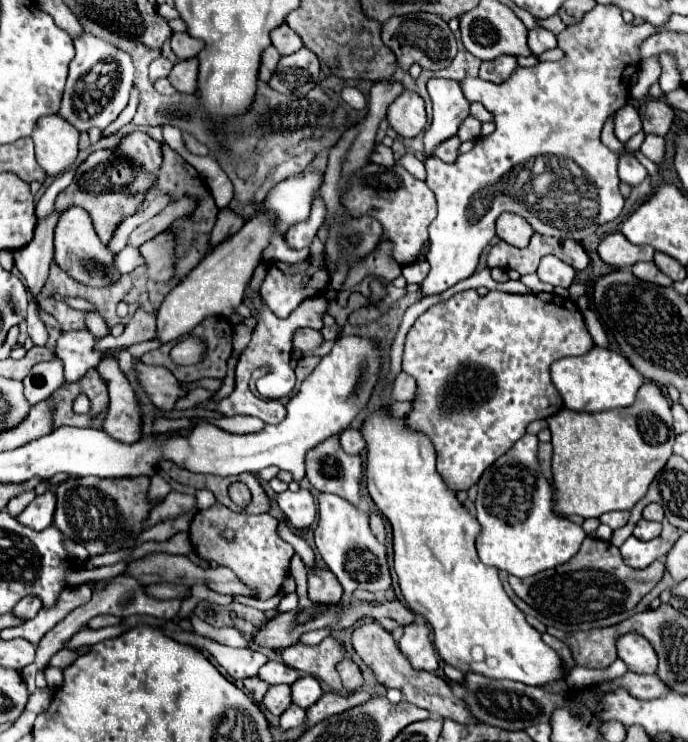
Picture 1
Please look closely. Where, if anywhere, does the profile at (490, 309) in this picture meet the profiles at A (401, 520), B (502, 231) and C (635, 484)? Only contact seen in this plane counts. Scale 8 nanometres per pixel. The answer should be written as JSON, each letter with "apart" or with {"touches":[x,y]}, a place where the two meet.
{"A":{"touches":[435,453]},"B":"apart","C":{"touches":[554,414]}}

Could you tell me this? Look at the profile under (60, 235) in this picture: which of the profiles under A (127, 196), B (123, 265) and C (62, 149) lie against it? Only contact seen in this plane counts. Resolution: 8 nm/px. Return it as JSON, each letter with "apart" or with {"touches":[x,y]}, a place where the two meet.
{"A":{"touches":[91,221]},"B":{"touches":[113,266]},"C":"apart"}

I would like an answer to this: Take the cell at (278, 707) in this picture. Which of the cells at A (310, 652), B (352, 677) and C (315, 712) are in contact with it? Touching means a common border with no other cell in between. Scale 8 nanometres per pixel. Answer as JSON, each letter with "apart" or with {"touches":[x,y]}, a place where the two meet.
{"A":"apart","B":"apart","C":"apart"}

